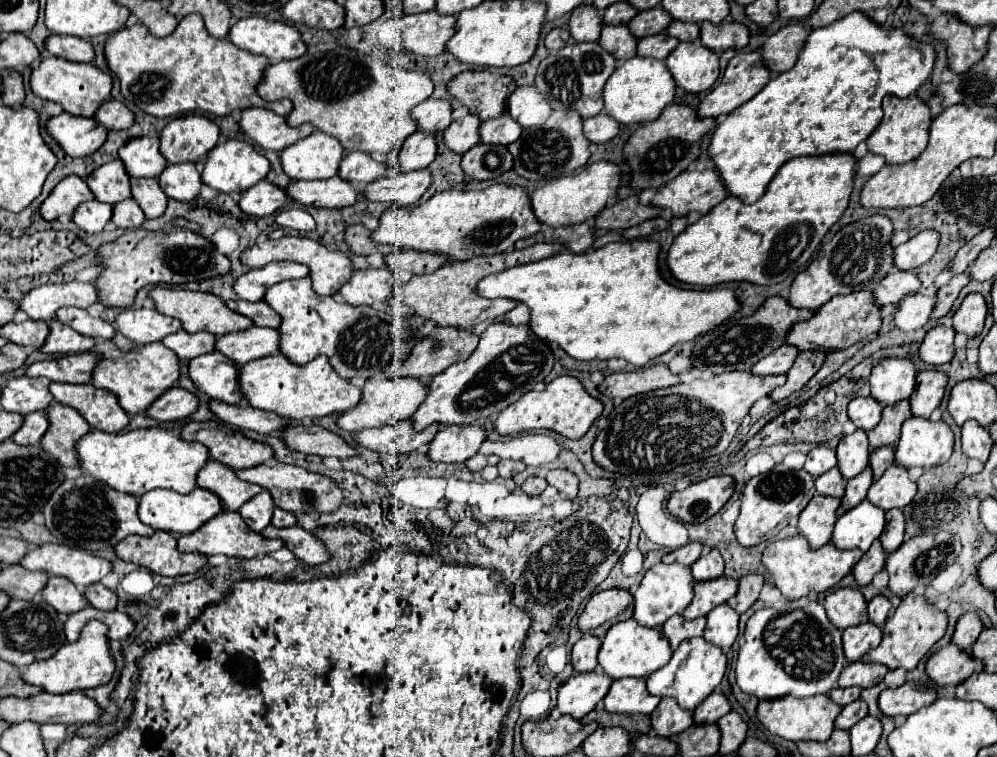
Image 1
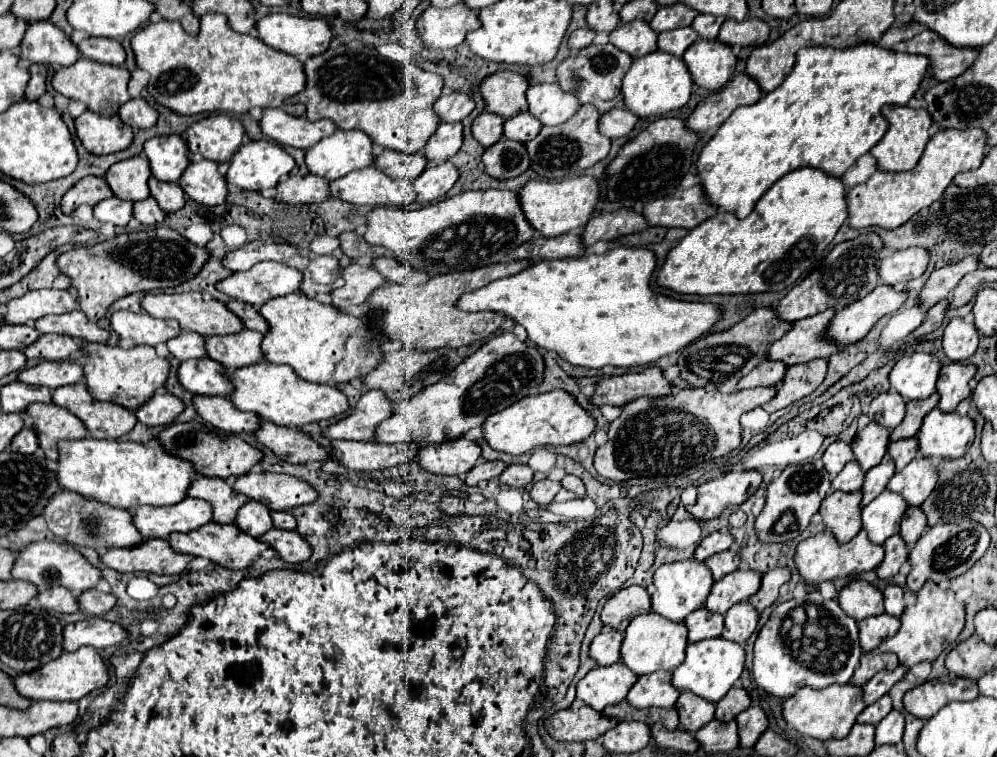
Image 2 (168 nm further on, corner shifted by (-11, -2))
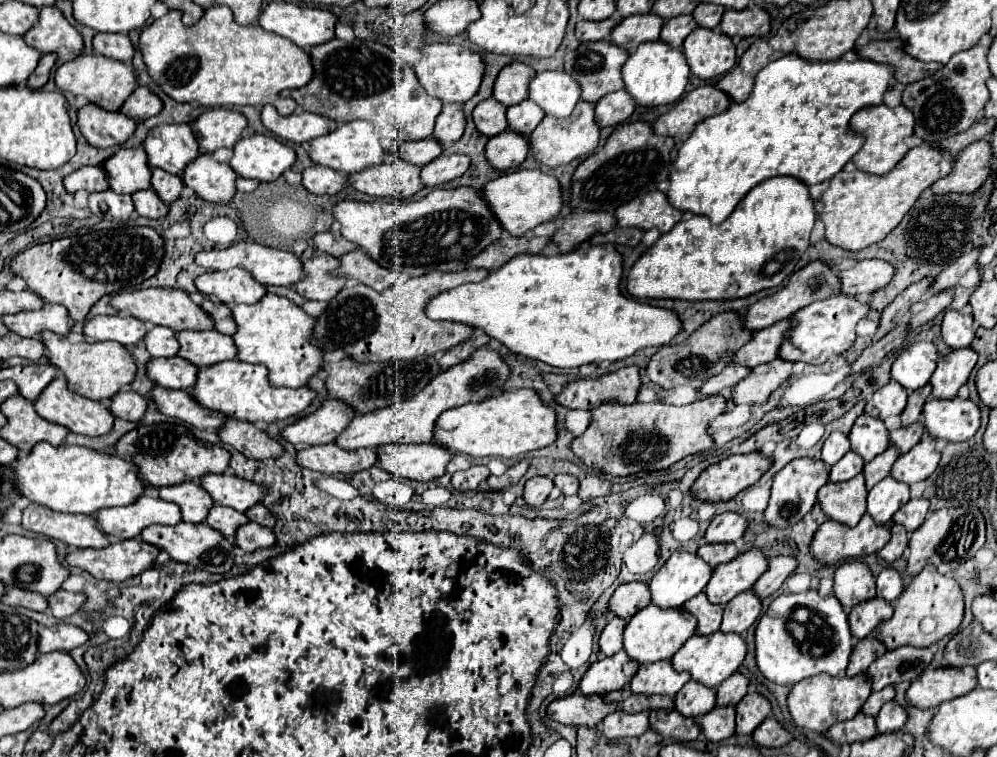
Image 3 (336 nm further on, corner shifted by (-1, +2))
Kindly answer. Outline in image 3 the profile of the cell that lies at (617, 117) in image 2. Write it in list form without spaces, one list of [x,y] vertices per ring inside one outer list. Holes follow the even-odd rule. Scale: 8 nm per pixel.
[[[626,90],[610,92],[596,102],[596,124],[600,128],[618,126],[632,116],[634,108],[636,108],[636,102]]]

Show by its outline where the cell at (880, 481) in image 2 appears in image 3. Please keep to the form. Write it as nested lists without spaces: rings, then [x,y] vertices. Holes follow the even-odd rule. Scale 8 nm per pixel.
[[[890,446],[886,452],[882,452],[880,456],[876,456],[872,462],[868,462],[864,466],[864,476],[866,476],[866,488],[870,490],[874,484],[878,484],[884,476],[890,474],[892,464],[896,462],[896,458],[900,456],[898,448]]]

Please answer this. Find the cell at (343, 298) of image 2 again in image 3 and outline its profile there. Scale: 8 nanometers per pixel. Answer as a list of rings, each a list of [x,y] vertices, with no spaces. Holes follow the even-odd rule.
[[[316,254],[316,256],[312,256],[310,260],[304,260],[302,266],[304,266],[306,276],[302,278],[300,284],[294,284],[296,292],[298,292],[300,296],[308,298],[308,300],[332,300],[332,298],[344,288],[344,284],[346,284],[344,278],[336,278],[336,276],[330,274],[334,268],[338,268],[338,262],[340,262],[340,260],[334,258],[334,256],[330,256],[330,254]]]

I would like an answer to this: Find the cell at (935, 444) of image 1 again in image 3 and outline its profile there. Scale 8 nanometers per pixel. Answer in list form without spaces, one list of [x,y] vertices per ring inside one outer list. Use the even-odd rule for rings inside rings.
[[[930,398],[924,404],[926,434],[946,438],[948,442],[964,442],[980,428],[980,408],[972,400],[938,400]]]

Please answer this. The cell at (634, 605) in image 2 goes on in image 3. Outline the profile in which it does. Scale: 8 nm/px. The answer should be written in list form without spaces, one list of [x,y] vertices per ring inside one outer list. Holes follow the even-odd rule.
[[[628,582],[622,584],[612,600],[610,600],[610,612],[614,612],[616,616],[630,620],[638,610],[642,610],[644,606],[650,604],[650,588],[644,582]]]

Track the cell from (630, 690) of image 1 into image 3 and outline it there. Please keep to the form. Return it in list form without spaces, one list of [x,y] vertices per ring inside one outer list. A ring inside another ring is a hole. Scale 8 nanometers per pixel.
[[[670,660],[640,664],[636,676],[630,682],[634,694],[666,694],[676,696],[676,692],[690,680],[688,672],[676,672]]]

